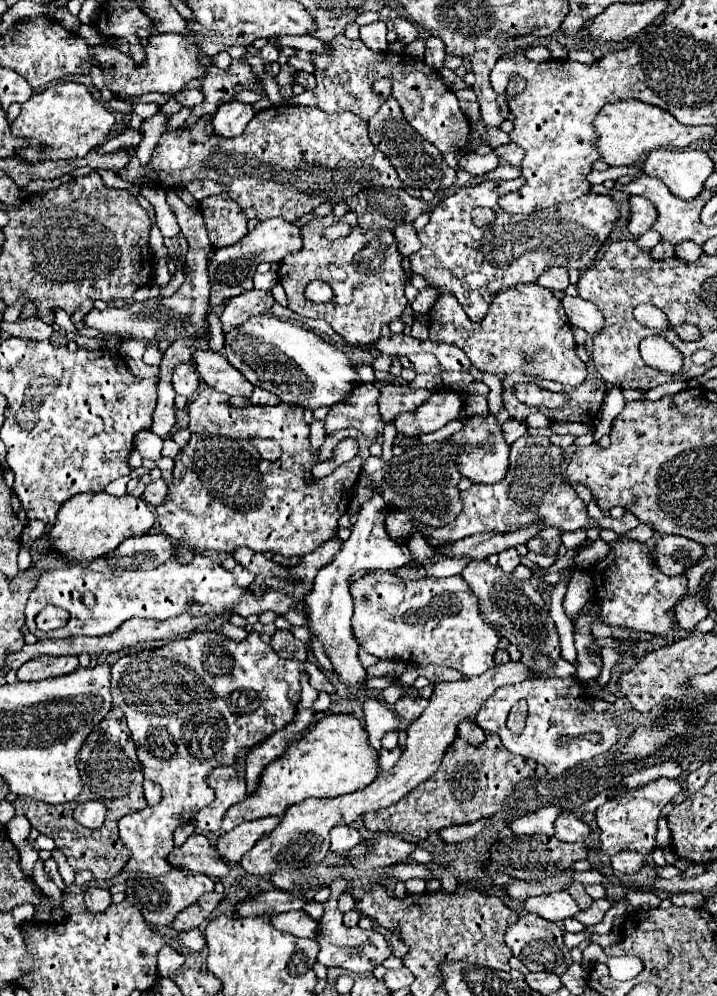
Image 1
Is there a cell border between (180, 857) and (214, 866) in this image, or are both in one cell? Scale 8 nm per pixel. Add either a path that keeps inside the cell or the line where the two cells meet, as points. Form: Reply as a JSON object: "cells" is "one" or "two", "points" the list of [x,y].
{"cells":"one","points":[[195,864]]}

